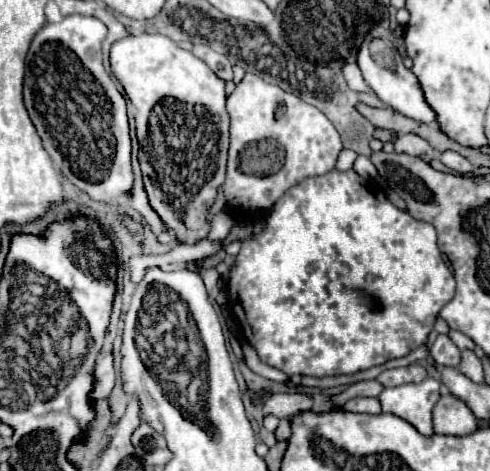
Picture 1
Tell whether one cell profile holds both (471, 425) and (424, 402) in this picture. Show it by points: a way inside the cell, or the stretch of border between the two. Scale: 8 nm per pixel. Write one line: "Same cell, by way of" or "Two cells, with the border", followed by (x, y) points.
Two cells, with the border (435, 434), (433, 428), (433, 410), (436, 406), (436, 403), (440, 400), (441, 394), (443, 392)

